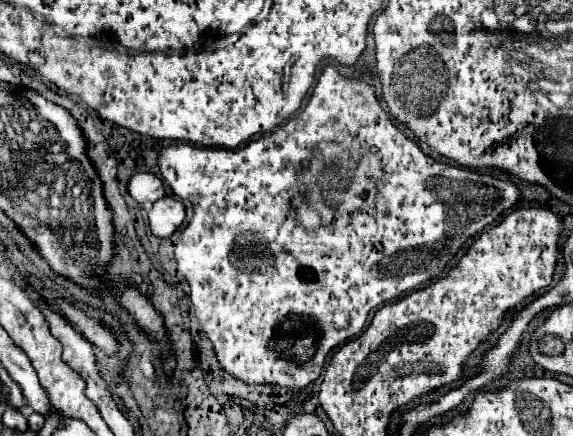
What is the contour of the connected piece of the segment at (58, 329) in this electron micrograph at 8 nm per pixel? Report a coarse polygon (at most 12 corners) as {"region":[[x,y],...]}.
{"region":[[41,299],[65,363],[79,373],[99,373],[93,347]]}

